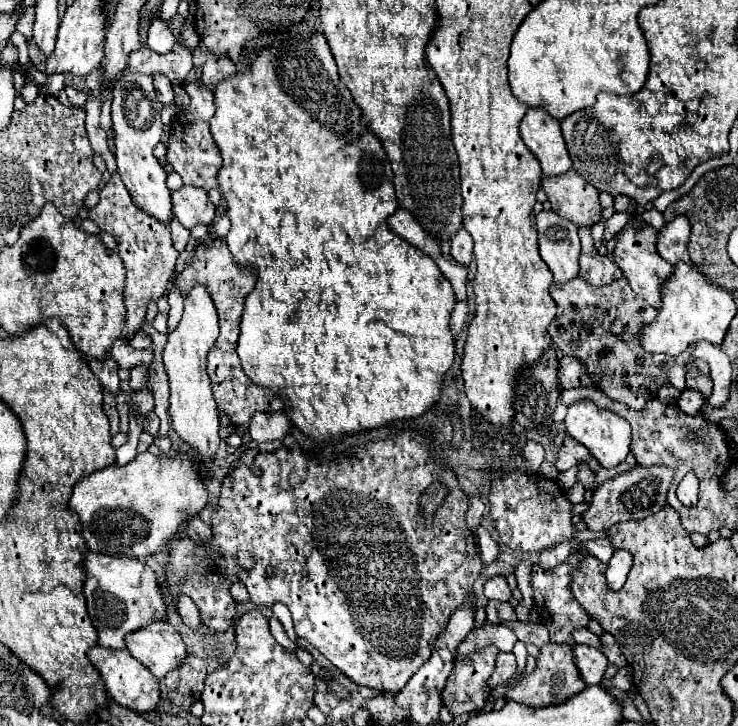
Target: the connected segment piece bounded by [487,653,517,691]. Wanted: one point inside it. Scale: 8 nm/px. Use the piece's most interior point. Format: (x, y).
(505, 666)

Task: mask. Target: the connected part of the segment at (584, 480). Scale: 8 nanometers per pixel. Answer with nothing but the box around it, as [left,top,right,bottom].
[577,463,595,489]

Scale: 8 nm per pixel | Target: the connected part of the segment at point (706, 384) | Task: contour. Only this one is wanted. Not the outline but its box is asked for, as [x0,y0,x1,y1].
[685,367,713,397]

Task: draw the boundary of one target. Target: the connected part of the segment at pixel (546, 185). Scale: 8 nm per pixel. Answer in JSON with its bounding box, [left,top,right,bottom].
[543,171,601,227]

